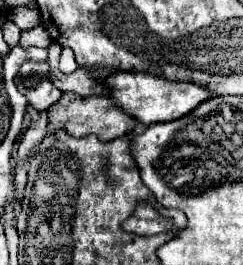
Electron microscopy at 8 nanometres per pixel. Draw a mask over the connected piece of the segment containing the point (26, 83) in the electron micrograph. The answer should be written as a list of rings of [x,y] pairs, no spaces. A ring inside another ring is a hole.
[[[24,61],[16,75],[16,87],[38,111],[46,111],[64,95],[50,81],[48,61]]]

